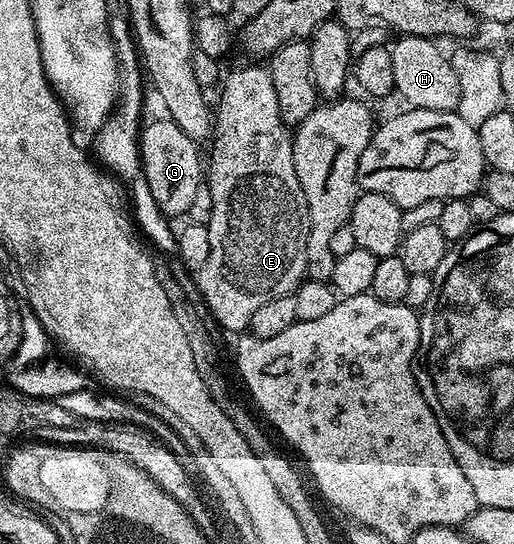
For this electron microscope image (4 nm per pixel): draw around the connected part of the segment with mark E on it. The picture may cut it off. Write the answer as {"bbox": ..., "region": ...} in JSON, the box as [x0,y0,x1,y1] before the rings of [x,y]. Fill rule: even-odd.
{"bbox":[194,64,310,330],"region":[[[248,64],[252,65],[244,65],[223,78],[220,106],[214,109],[214,136],[210,141],[212,162],[206,165],[206,184],[210,199],[214,199],[214,211],[207,225],[210,259],[206,259],[194,277],[200,294],[216,311],[216,316],[226,325],[244,330],[248,329],[258,307],[270,303],[270,299],[282,299],[295,293],[305,280],[308,271],[306,239],[310,227],[306,195],[302,183],[298,183],[298,171],[294,171],[293,134],[278,111],[278,95],[272,77],[263,64]]]}

